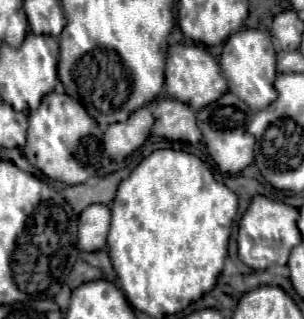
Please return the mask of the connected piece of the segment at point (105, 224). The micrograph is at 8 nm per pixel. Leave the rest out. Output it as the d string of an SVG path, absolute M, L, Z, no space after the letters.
M91 204L79 216L79 250L97 252L105 248L107 232L109 232L111 210L103 204Z

